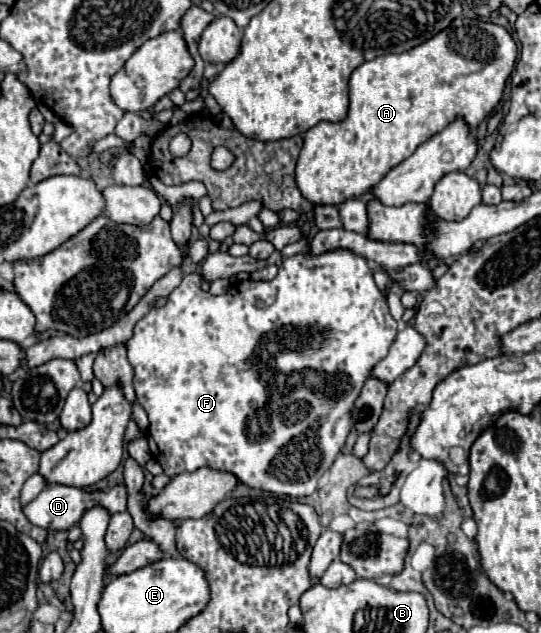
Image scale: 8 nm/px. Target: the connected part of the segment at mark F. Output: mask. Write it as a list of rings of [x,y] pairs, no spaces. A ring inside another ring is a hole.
[[[330,250],[326,254],[308,254],[300,252],[286,258],[278,270],[278,276],[270,282],[254,282],[244,280],[232,284],[228,292],[220,296],[212,296],[200,288],[200,274],[186,274],[182,284],[168,296],[166,304],[160,308],[152,308],[136,326],[132,338],[126,342],[128,360],[134,366],[134,388],[138,404],[146,410],[150,426],[148,426],[148,444],[150,452],[156,462],[164,468],[166,476],[178,476],[182,472],[194,472],[202,466],[226,470],[236,474],[236,478],[252,488],[268,490],[274,494],[288,494],[288,496],[310,496],[318,488],[318,480],[326,468],[334,462],[345,445],[347,436],[352,428],[351,411],[358,392],[363,387],[366,378],[370,376],[374,364],[388,354],[398,332],[398,322],[390,316],[386,296],[378,290],[372,270],[366,258],[354,254],[352,250]],[[288,376],[298,376],[290,380]],[[322,380],[348,380],[348,382],[320,382]],[[284,440],[284,442],[278,442]]]

